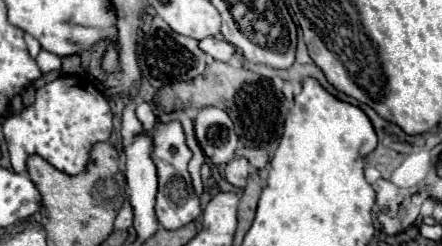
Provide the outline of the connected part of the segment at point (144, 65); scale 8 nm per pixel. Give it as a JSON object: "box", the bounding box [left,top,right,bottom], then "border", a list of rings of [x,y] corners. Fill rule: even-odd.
{"box":[136,16,206,90],"border":[[[158,16],[152,20],[150,30],[138,40],[136,56],[138,56],[138,64],[140,64],[144,80],[148,80],[156,90],[160,90],[162,86],[172,84],[172,82],[184,82],[184,80],[196,78],[206,68],[206,54],[198,48],[198,40],[176,34]]]}

